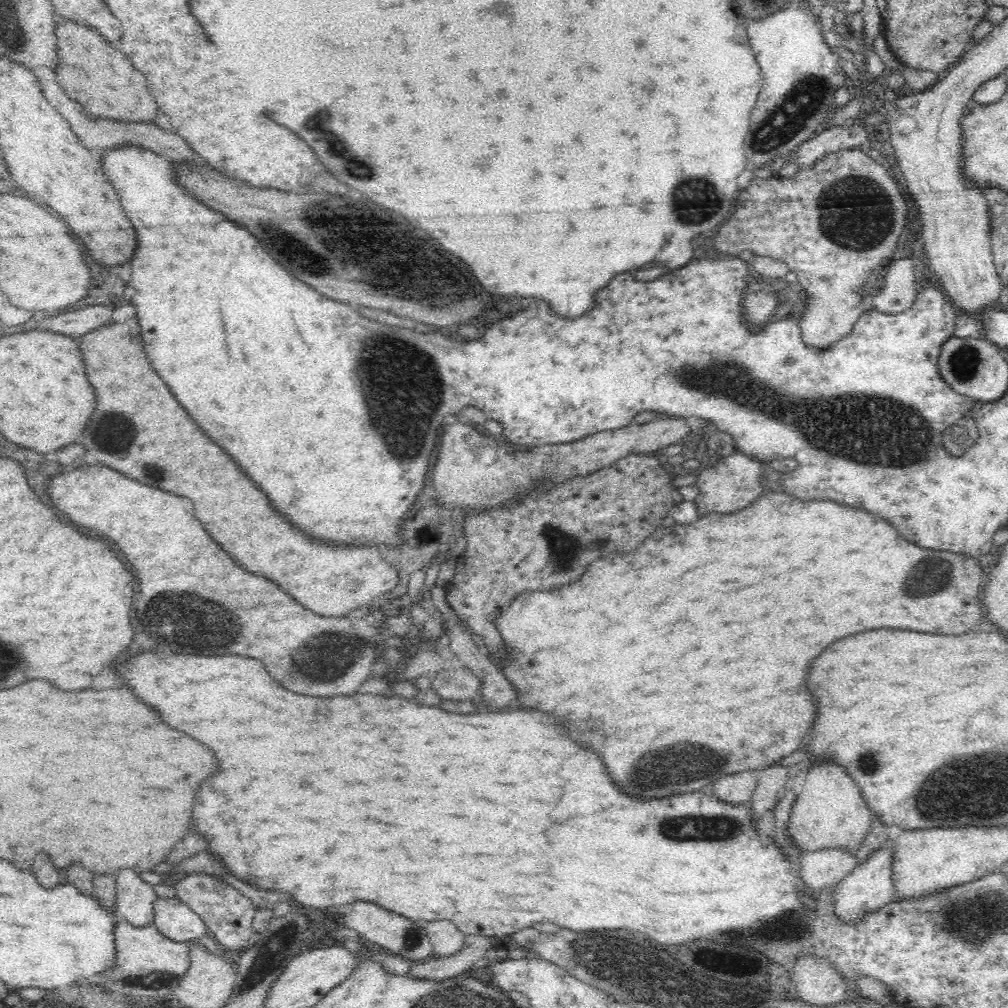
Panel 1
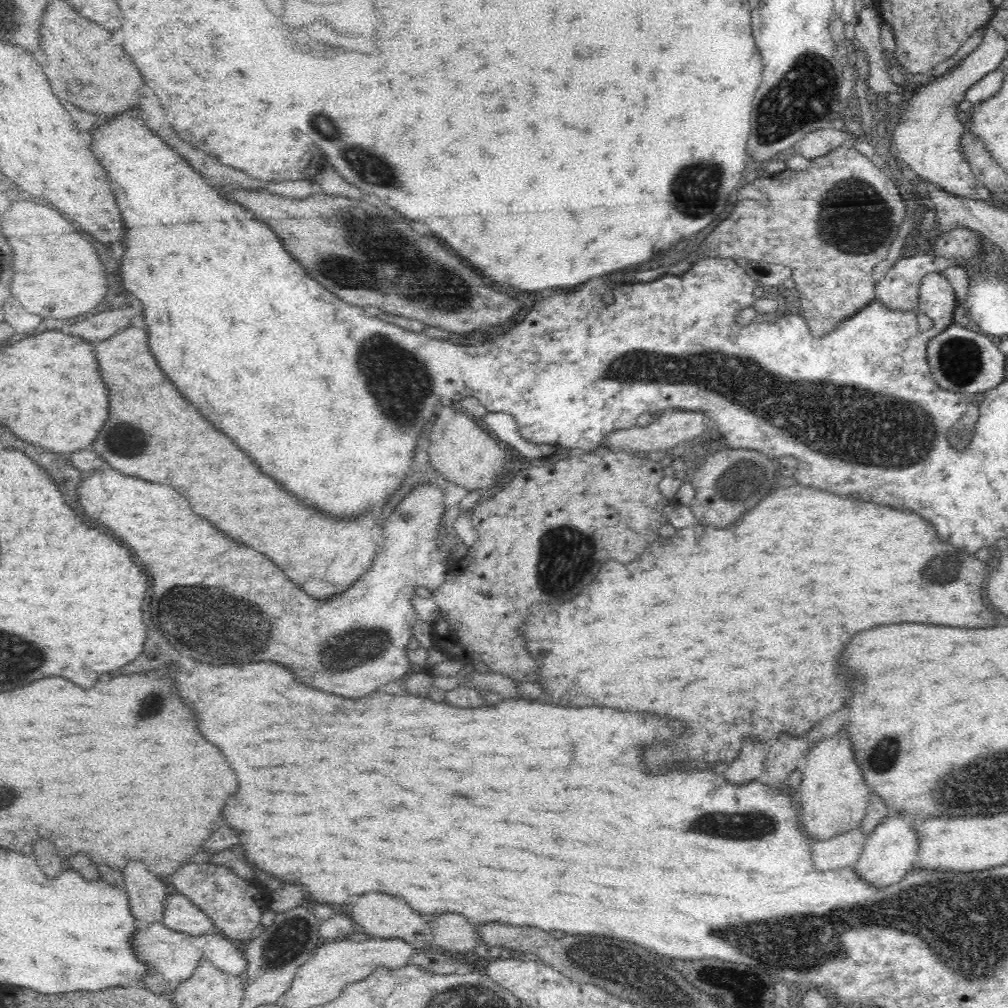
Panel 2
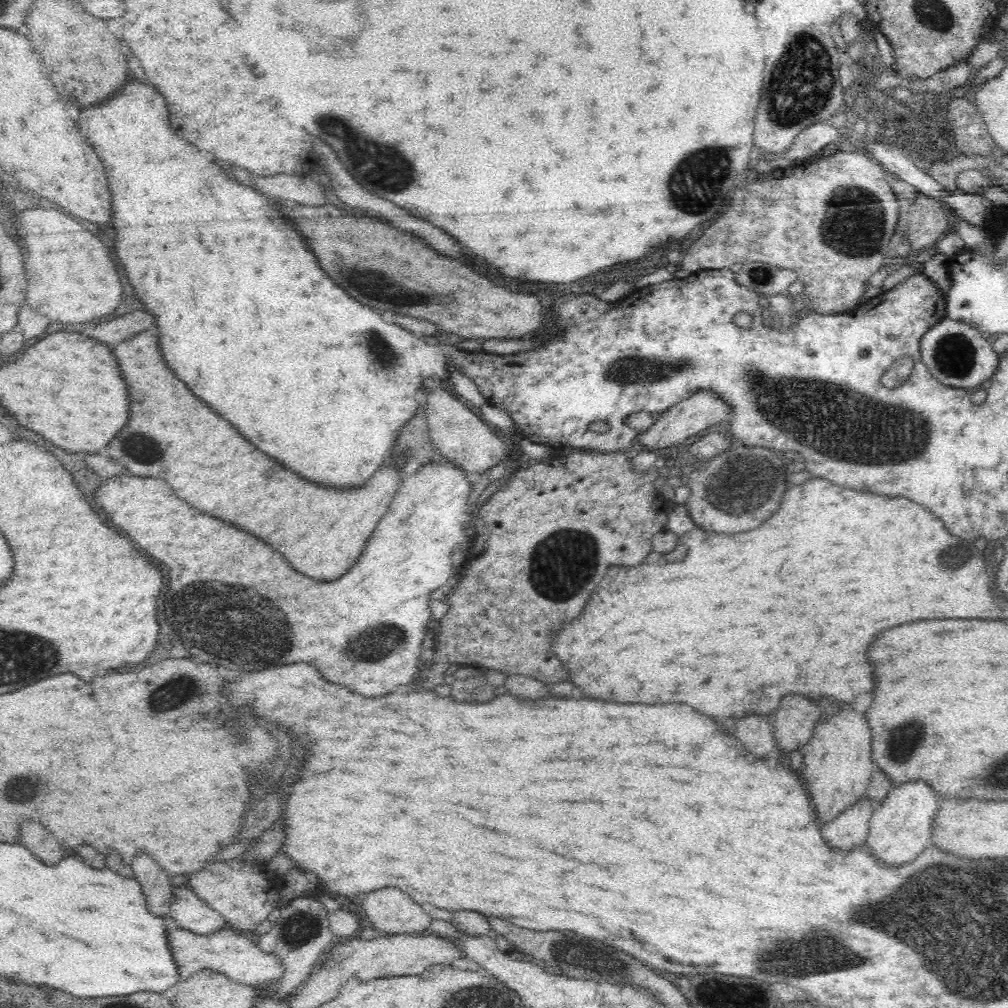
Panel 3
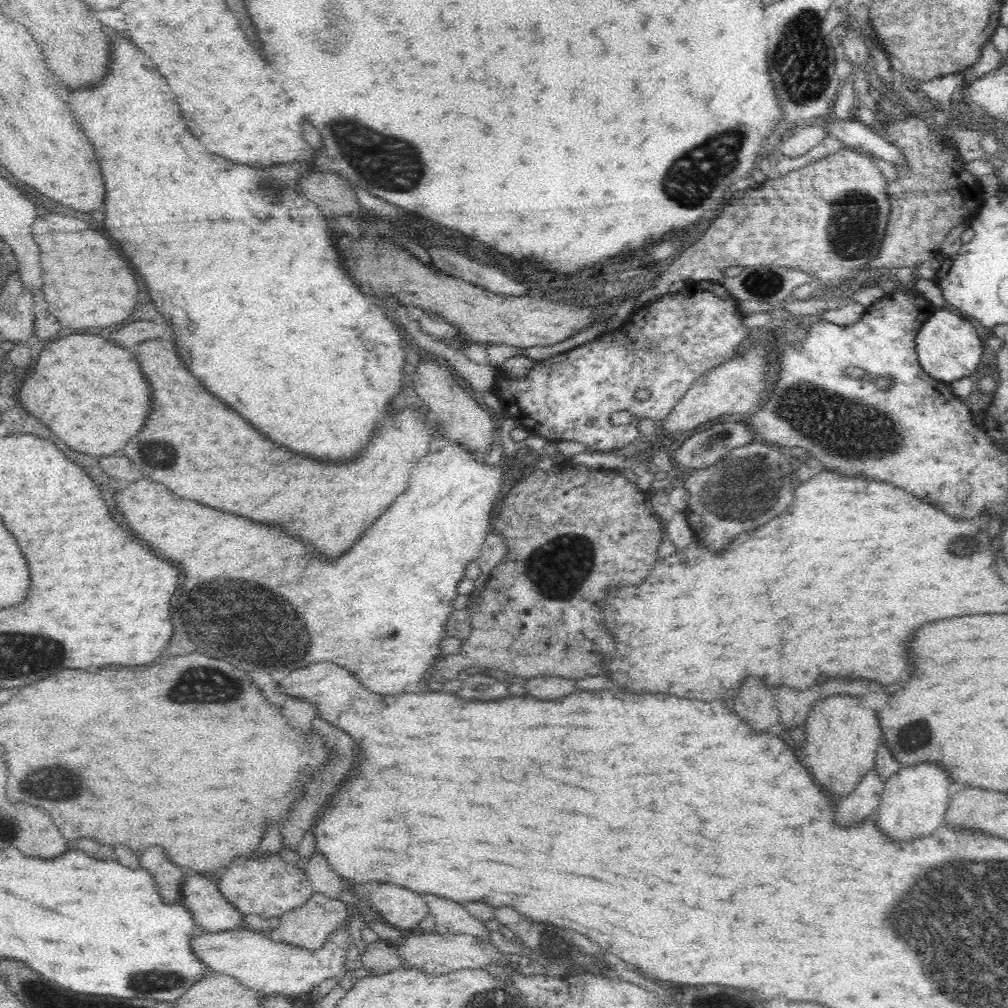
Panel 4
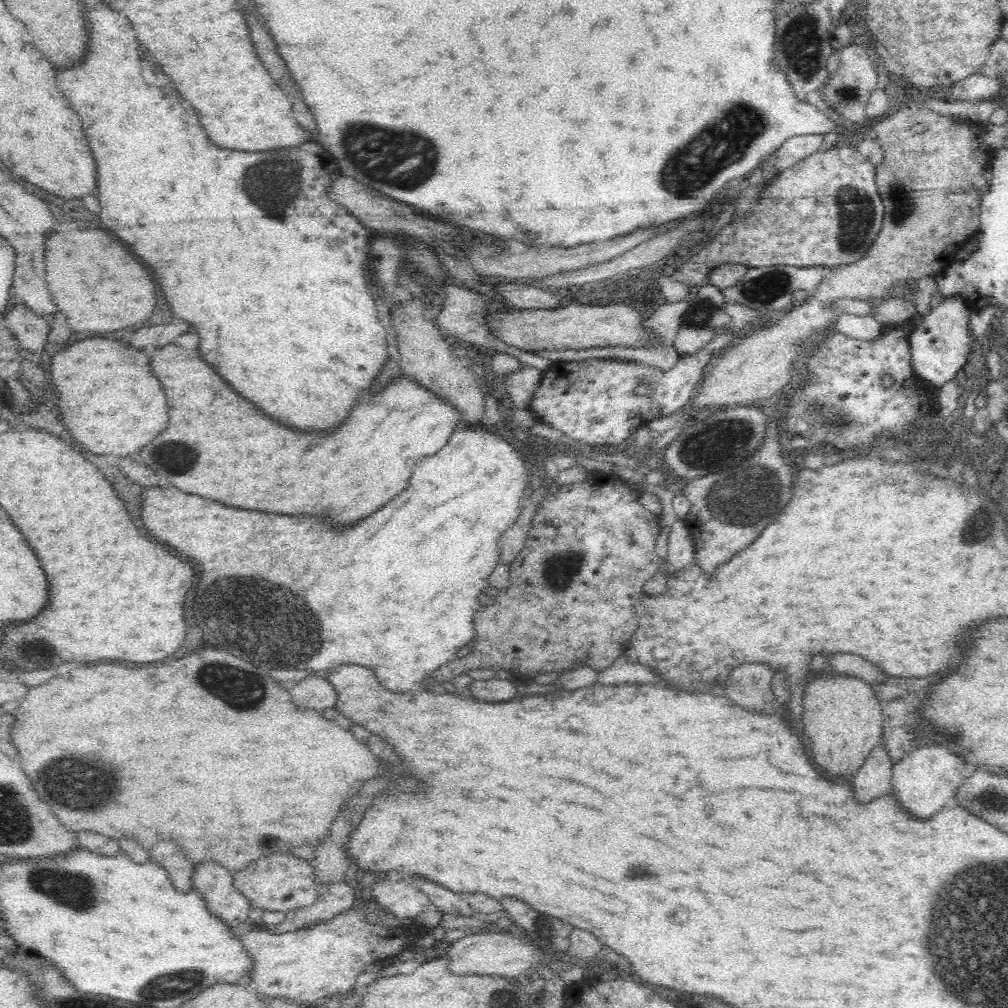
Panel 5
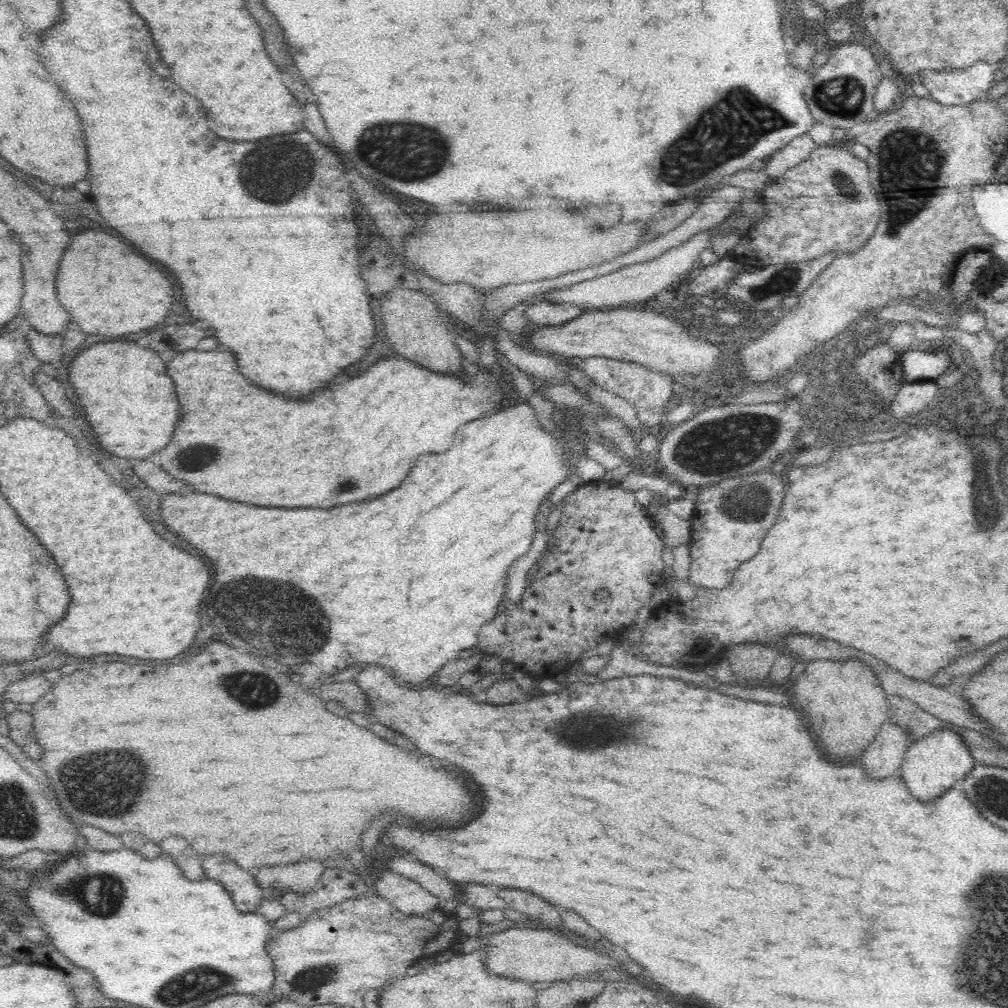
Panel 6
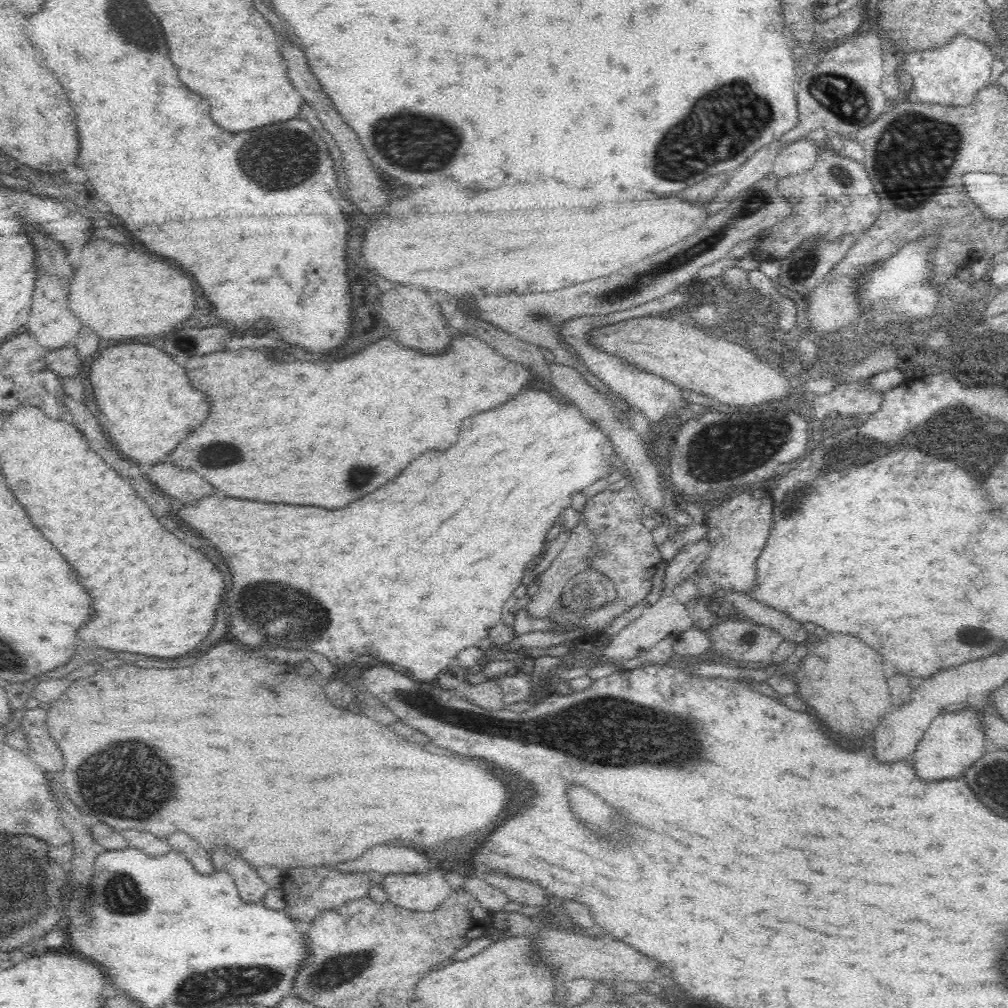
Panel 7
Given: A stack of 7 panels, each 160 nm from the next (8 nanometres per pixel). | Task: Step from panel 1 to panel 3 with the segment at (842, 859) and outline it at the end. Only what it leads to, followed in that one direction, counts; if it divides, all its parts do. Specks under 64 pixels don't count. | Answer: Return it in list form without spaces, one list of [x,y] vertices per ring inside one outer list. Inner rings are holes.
[[[865,796],[852,807],[844,809],[832,822],[824,824],[822,836],[834,850],[850,850],[867,840],[869,820],[874,804]]]

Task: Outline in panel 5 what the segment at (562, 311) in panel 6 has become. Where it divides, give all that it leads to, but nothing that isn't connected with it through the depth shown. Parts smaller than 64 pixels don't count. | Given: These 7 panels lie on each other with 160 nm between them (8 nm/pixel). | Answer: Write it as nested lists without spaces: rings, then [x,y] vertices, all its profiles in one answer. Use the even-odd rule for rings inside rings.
[[[508,280],[504,284],[490,285],[490,287],[502,294],[510,306],[514,306],[520,311],[536,310],[536,308],[554,309],[562,306],[560,298],[554,295],[552,290],[522,284],[521,281]]]

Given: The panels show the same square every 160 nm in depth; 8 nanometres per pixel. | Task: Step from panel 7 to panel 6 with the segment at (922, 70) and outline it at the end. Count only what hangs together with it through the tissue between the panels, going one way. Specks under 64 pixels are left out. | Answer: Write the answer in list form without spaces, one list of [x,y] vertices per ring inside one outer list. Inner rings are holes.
[[[978,62],[968,69],[920,71],[919,74],[933,101],[956,106],[986,98],[995,83],[996,68],[988,62]]]

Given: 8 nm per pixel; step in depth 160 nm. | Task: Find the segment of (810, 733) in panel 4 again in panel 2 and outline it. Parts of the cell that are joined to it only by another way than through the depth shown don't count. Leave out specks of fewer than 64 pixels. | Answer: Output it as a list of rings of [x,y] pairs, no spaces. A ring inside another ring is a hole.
[[[841,728],[832,738],[823,737],[818,744],[812,745],[805,755],[806,770],[796,792],[800,790],[802,800],[802,828],[816,840],[828,840],[854,827],[860,827],[867,813],[871,790],[860,766],[854,760],[855,753],[848,736]]]

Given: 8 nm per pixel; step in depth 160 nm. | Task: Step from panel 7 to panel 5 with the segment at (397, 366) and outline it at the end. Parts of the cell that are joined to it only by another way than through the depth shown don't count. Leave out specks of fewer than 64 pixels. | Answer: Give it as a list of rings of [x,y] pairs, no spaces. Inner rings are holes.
[[[176,344],[164,346],[152,356],[152,372],[164,386],[168,408],[170,408],[170,426],[162,432],[152,444],[142,448],[142,460],[160,476],[172,480],[182,490],[212,498],[216,502],[238,506],[246,510],[264,510],[274,514],[310,514],[310,516],[328,516],[328,522],[348,526],[356,524],[360,518],[376,512],[390,498],[400,494],[410,480],[414,464],[422,456],[436,454],[452,436],[460,411],[446,399],[426,390],[408,376],[396,378],[378,394],[360,396],[354,404],[352,414],[332,430],[324,432],[300,432],[292,430],[268,416],[264,416],[254,404],[238,396],[228,382],[216,374],[216,370],[204,362],[198,350],[188,350]],[[164,444],[232,444],[234,454],[246,454],[248,460],[160,460],[158,450]]]

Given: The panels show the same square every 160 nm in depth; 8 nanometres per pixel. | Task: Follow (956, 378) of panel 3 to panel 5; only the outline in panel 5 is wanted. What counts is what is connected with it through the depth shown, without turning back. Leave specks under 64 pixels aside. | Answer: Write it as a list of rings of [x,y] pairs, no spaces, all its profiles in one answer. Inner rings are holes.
[[[950,296],[923,316],[923,324],[909,336],[912,370],[919,380],[941,387],[945,382],[955,378],[969,362],[973,352],[970,314],[970,305],[964,298]]]

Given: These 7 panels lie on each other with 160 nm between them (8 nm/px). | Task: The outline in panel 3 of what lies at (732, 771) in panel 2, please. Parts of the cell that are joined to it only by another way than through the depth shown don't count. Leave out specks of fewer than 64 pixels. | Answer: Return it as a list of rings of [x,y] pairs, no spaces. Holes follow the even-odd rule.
[[[758,714],[744,716],[736,724],[736,736],[756,758],[768,756],[770,752],[776,751],[778,746],[772,722],[768,722],[766,716],[758,716]]]

